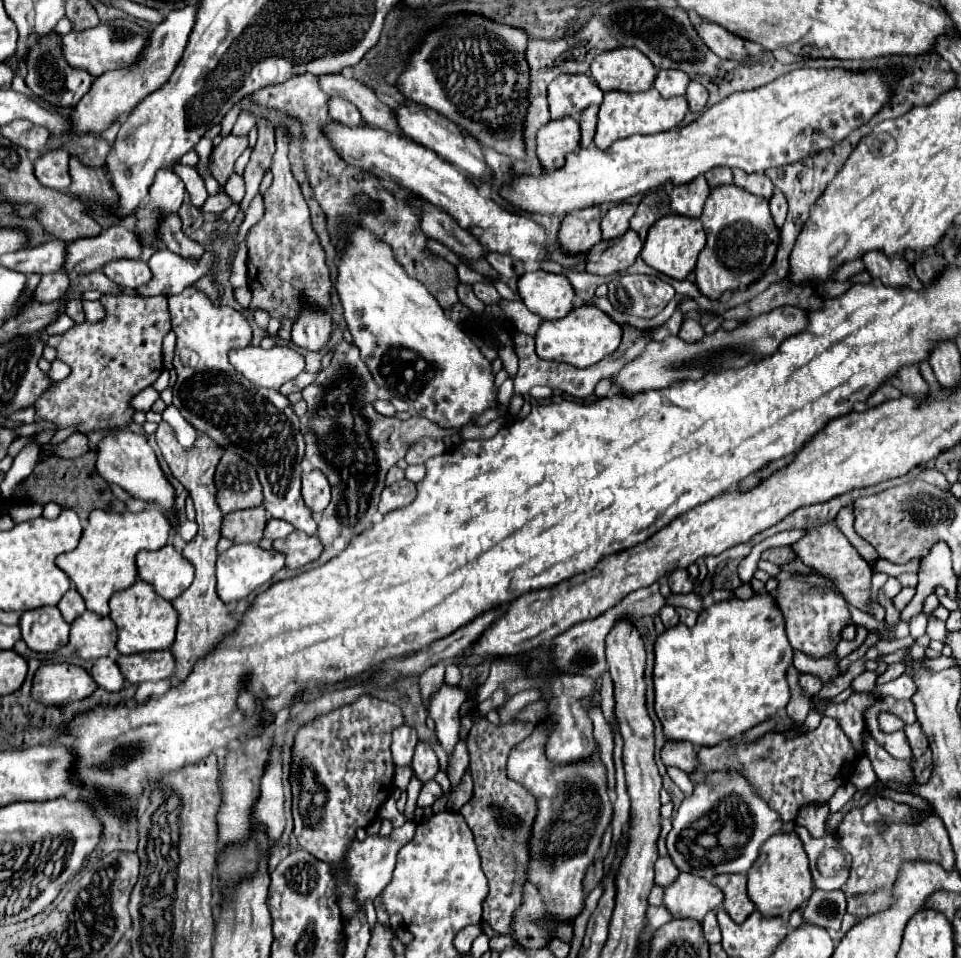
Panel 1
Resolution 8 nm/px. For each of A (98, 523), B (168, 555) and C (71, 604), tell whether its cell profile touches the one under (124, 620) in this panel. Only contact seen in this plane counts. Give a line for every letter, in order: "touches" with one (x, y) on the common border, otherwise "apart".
A: touches (117, 592)
B: touches (154, 589)
C: apart

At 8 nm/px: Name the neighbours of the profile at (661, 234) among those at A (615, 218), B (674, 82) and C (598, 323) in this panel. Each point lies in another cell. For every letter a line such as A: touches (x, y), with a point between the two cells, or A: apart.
A: apart
B: apart
C: apart

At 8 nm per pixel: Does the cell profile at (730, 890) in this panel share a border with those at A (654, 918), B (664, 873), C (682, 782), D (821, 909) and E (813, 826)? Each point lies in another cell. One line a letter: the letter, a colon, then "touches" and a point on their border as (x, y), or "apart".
A: apart
B: apart
C: apart
D: apart
E: apart

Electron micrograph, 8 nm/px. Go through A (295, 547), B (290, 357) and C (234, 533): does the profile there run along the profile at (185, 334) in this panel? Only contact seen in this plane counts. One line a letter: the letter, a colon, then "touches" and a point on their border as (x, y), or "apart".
A: touches (304, 532)
B: touches (243, 374)
C: touches (265, 510)

